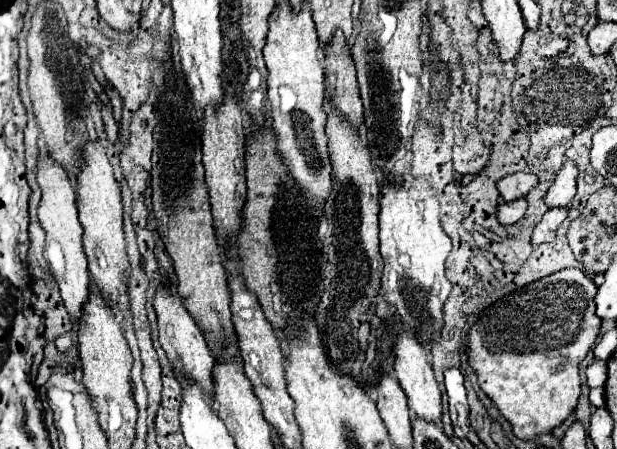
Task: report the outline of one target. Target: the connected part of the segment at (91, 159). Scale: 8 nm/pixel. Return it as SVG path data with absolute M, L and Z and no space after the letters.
M87 142L85 146L85 166L77 176L77 190L79 190L79 220L85 228L83 234L83 248L89 260L91 280L105 300L107 308L113 310L121 306L121 296L127 294L127 280L131 264L127 260L127 242L123 236L123 204L121 204L121 190L113 176L111 164L105 156L105 148L99 142Z

